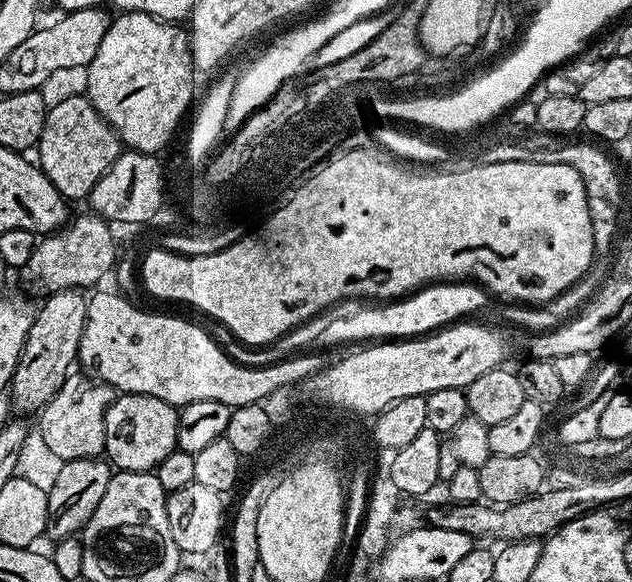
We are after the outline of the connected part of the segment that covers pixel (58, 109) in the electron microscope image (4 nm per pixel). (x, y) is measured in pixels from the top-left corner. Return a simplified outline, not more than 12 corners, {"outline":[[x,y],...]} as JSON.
{"outline":[[88,97],[45,111],[35,147],[66,200],[88,199],[123,143]]}

